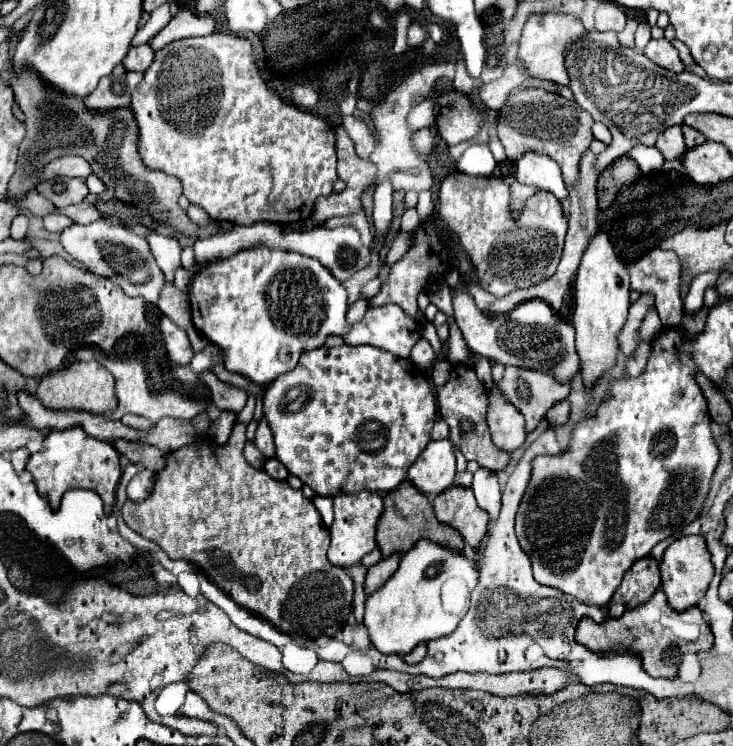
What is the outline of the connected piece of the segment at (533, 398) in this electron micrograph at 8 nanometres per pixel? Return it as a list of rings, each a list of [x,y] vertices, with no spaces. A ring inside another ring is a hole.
[[[506,368],[502,382],[496,386],[526,418],[526,432],[534,430],[546,416],[548,408],[564,400],[570,384],[560,384],[552,376],[524,368]]]

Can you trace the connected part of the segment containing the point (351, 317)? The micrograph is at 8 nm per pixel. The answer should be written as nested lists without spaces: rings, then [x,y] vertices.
[[[362,298],[362,300],[354,302],[354,304],[348,308],[348,324],[358,322],[358,320],[364,316],[364,312],[366,312],[366,310],[368,310],[368,300],[366,300],[366,298]]]

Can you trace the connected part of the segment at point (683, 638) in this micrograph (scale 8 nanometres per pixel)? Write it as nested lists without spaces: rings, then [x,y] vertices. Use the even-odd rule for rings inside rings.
[[[658,590],[648,602],[624,612],[624,616],[620,618],[606,618],[604,622],[582,618],[576,628],[576,642],[588,646],[592,652],[636,652],[638,656],[642,656],[642,664],[648,674],[656,678],[674,678],[682,662],[682,654],[710,650],[714,636],[700,608],[694,606],[686,612],[676,612],[670,608],[666,594]]]

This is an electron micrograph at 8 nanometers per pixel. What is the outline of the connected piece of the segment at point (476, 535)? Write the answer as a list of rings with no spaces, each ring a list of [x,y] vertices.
[[[450,486],[434,498],[436,518],[452,524],[470,546],[480,546],[488,532],[488,514],[476,504],[470,488]]]

